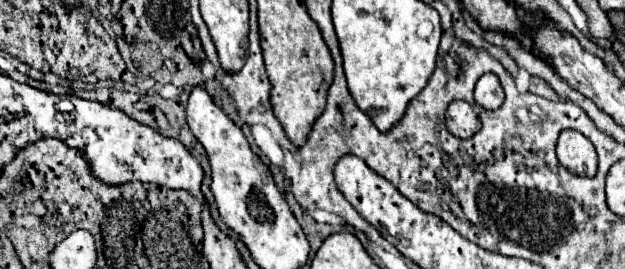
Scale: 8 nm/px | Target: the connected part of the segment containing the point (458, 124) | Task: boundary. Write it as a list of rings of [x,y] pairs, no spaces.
[[[453,100],[447,108],[445,118],[449,132],[457,138],[469,138],[481,128],[479,116],[475,114],[473,106],[467,104],[465,100]]]

